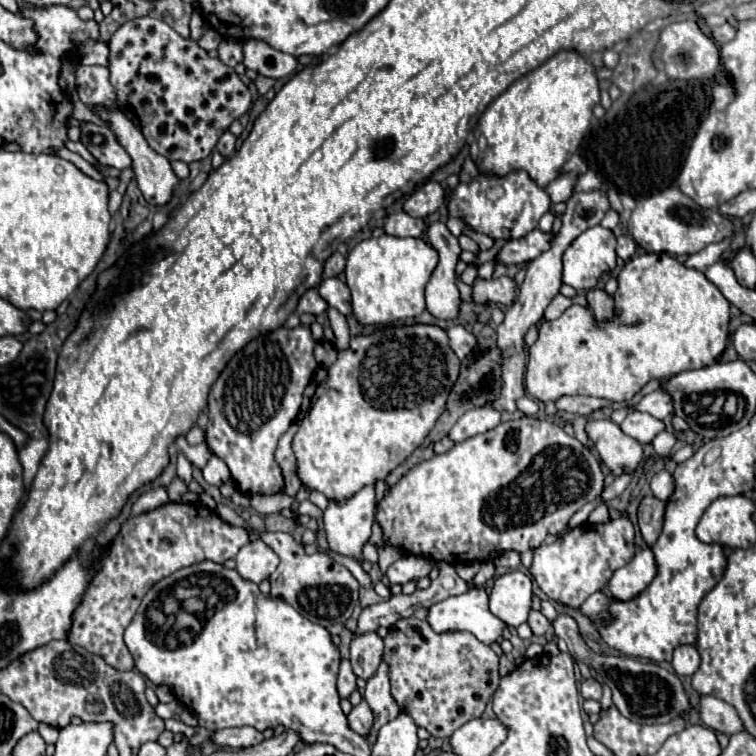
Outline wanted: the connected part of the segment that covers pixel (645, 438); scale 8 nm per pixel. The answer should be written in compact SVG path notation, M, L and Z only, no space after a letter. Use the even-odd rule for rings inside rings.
M631 411L625 421L621 423L621 429L633 437L635 441L639 441L641 445L651 443L661 431L665 431L665 423L661 419L655 419L649 413L643 411Z

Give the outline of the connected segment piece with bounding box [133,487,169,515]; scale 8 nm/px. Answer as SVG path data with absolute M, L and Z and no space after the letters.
M165 487L151 489L151 491L143 493L143 495L141 495L141 497L135 501L135 505L133 505L133 513L135 513L135 515L139 515L139 513L145 513L145 511L157 509L157 507L165 505L167 501L169 501L169 497L167 497Z

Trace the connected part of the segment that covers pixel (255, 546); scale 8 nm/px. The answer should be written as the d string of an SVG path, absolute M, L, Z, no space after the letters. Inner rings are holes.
M251 539L247 545L243 545L235 561L237 573L253 583L261 583L263 579L267 579L279 565L277 553L261 539Z

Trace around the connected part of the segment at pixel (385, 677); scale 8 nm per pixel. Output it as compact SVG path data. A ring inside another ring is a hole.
M382 660L375 675L367 681L365 687L365 701L369 703L371 711L373 711L373 727L371 731L365 735L365 739L369 743L375 743L377 739L377 731L391 719L395 719L395 715L399 715L399 707L395 703L395 699L389 693L389 674L387 663Z

